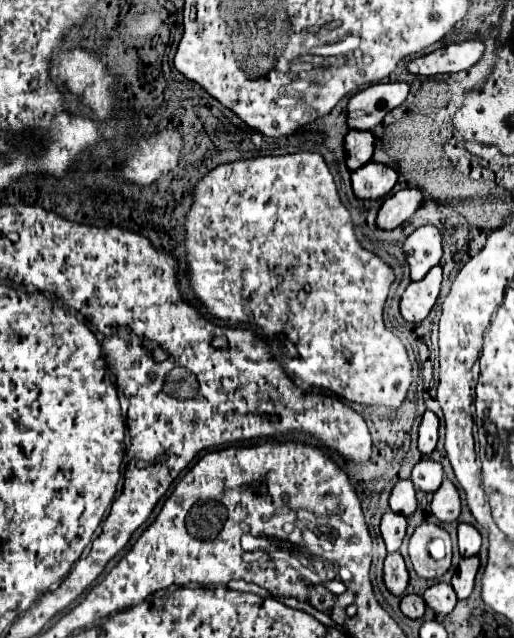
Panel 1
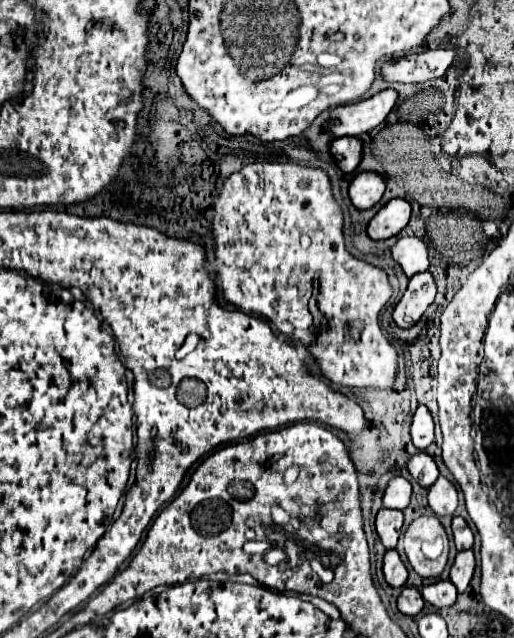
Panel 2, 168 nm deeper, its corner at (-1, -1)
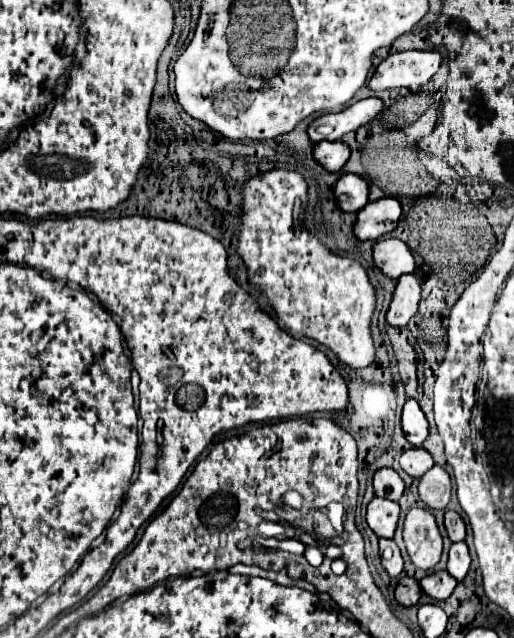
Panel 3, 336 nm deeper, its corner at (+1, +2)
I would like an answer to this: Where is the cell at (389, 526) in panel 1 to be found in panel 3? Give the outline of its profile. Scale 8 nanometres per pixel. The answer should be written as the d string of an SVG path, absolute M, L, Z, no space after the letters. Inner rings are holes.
M374 498L368 504L366 522L378 538L392 538L396 524L398 524L398 516L400 516L400 506L396 502L390 502L384 498Z

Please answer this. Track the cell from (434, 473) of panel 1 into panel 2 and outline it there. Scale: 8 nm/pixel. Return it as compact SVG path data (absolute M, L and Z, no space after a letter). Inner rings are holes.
M424 451L412 455L412 457L408 459L408 465L406 465L406 467L408 467L410 475L412 475L422 487L428 487L428 485L434 483L434 481L438 479L438 475L440 475L434 459L432 459L428 453L424 453Z

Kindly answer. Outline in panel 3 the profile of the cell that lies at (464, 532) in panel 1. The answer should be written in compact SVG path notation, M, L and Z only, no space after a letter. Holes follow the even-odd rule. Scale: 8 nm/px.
M446 512L446 532L448 532L448 538L452 542L462 542L464 536L466 536L466 526L464 526L464 520L460 518L460 514L456 512Z

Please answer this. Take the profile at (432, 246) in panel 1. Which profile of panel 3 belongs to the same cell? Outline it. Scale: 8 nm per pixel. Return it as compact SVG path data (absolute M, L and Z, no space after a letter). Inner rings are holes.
M386 238L374 244L374 262L390 278L400 278L416 270L412 250L398 238Z

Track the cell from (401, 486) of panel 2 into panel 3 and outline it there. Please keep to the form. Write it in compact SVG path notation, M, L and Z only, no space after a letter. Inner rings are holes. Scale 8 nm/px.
M380 468L374 474L374 490L376 490L376 496L380 496L380 498L398 502L400 496L404 494L404 488L406 488L404 480L392 468Z

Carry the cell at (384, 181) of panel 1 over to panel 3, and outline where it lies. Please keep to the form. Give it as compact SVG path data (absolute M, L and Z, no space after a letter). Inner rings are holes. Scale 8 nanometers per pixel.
M344 174L340 176L340 180L336 182L334 188L338 206L344 212L358 212L368 204L368 194L370 194L370 186L368 182L358 176L358 174Z

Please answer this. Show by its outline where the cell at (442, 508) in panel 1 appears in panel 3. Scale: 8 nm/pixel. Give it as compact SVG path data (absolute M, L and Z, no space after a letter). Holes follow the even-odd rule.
M434 466L428 474L424 474L420 478L420 500L424 504L428 504L428 508L432 510L444 510L450 502L450 494L452 494L452 484L450 484L450 476L444 468Z

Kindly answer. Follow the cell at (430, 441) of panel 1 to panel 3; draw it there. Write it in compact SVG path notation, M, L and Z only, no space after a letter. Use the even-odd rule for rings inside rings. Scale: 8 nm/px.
M412 398L404 404L402 430L404 430L406 440L412 446L422 446L422 442L428 438L428 420L426 420L424 412L420 410L418 402Z

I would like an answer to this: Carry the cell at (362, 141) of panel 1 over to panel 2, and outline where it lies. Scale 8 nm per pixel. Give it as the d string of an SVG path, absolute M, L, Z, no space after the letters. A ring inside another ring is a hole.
M340 137L330 143L330 153L344 173L352 173L362 159L362 141L354 137Z

